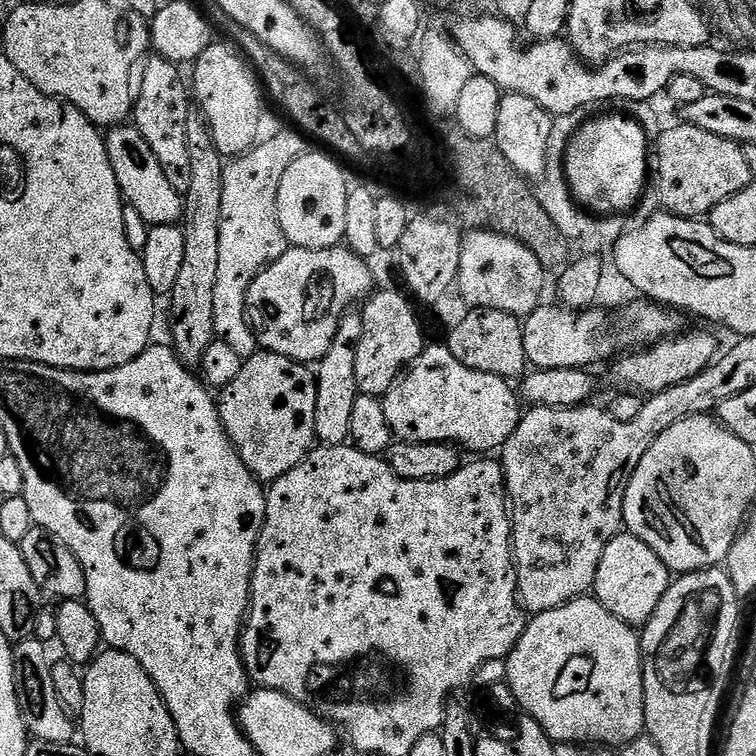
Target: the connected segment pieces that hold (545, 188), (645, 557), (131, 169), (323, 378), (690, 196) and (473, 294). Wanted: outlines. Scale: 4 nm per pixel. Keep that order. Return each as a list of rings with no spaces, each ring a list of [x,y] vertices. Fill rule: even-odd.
[[[587,108],[570,110],[570,114],[562,114],[553,119],[550,142],[548,143],[546,170],[542,179],[535,185],[535,196],[538,202],[542,204],[543,209],[550,214],[553,224],[573,245],[585,244],[584,248],[588,250],[603,250],[602,248],[608,250],[615,245],[617,238],[626,231],[625,217],[620,214],[612,214],[607,218],[597,218],[595,215],[585,214],[573,200],[572,190],[564,178],[564,154],[568,150],[568,143],[572,141],[572,135],[589,119],[590,112]]]
[[[621,534],[610,542],[610,546],[606,546],[606,550],[602,550],[594,598],[606,606],[614,618],[622,618],[622,622],[633,626],[643,626],[652,617],[654,610],[658,610],[658,602],[662,602],[669,583],[670,573],[662,558],[658,558],[658,554],[654,554],[654,550],[650,550],[642,538]]]
[[[116,126],[107,133],[104,145],[110,158],[110,166],[114,166],[114,178],[118,178],[120,195],[124,203],[134,206],[138,214],[149,226],[179,225],[184,218],[184,197],[174,186],[170,186],[170,178],[166,178],[166,170],[162,162],[158,162],[158,154],[150,150],[150,142],[142,138],[135,126]]]
[[[349,310],[340,320],[340,329],[330,342],[330,350],[326,350],[326,354],[318,361],[318,367],[315,369],[318,402],[314,406],[314,430],[321,445],[342,444],[348,440],[350,417],[358,395],[354,378],[354,354],[362,338],[363,325],[360,312]]]
[[[677,122],[673,128],[668,128],[660,136],[660,141],[654,144],[654,184],[660,195],[659,207],[674,216],[689,218],[707,217],[718,206],[718,202],[726,202],[734,194],[746,190],[754,182],[750,174],[750,165],[746,162],[744,148],[739,143],[710,134],[707,130],[700,130],[693,124]]]
[[[470,230],[463,233],[460,242],[459,278],[456,288],[468,304],[467,307],[502,310],[504,313],[523,318],[541,305],[540,296],[546,277],[548,274],[543,262],[538,260],[534,251],[520,240],[492,230]]]

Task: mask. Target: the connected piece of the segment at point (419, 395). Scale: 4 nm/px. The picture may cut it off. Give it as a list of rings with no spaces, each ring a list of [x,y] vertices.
[[[429,343],[424,352],[397,380],[395,386],[382,398],[386,418],[390,422],[390,430],[396,440],[410,442],[442,442],[455,444],[461,449],[469,448],[472,454],[492,454],[503,449],[504,443],[514,434],[522,415],[521,397],[512,389],[509,381],[494,374],[482,374],[478,370],[470,370],[470,366],[462,366],[454,354],[443,344]]]

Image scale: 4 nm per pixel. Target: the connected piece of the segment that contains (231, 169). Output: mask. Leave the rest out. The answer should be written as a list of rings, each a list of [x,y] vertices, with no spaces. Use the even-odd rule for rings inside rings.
[[[299,131],[280,132],[277,136],[261,139],[255,148],[245,152],[243,156],[229,159],[224,165],[222,178],[222,222],[218,230],[218,283],[214,285],[214,330],[215,339],[227,342],[242,357],[250,357],[258,350],[256,336],[248,323],[248,307],[246,298],[254,278],[262,274],[290,245],[282,222],[278,222],[278,186],[282,183],[282,174],[306,151],[305,137]]]

